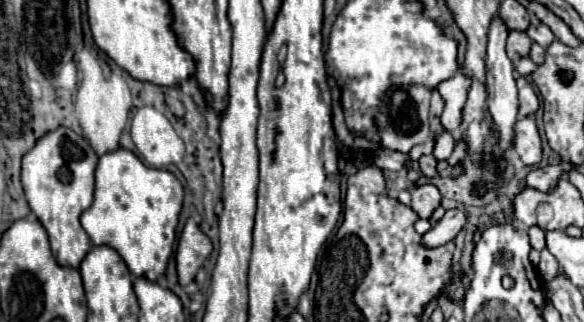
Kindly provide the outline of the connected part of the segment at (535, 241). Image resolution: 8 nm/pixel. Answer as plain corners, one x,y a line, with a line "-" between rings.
530,227
528,235
530,235
530,245
532,245
536,251
542,251
542,249
546,247
546,243
544,243
544,231
542,231
540,227

